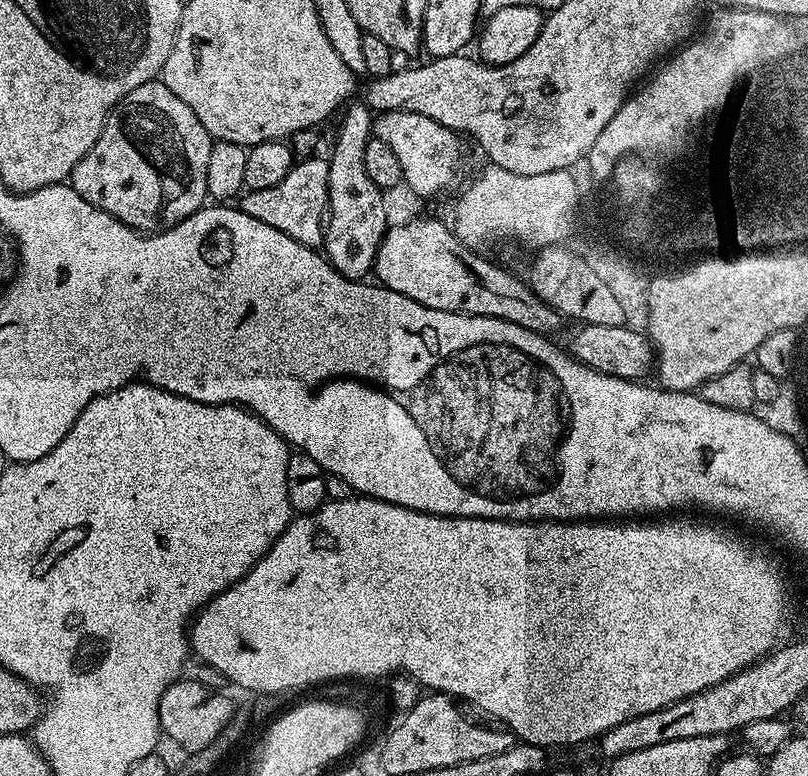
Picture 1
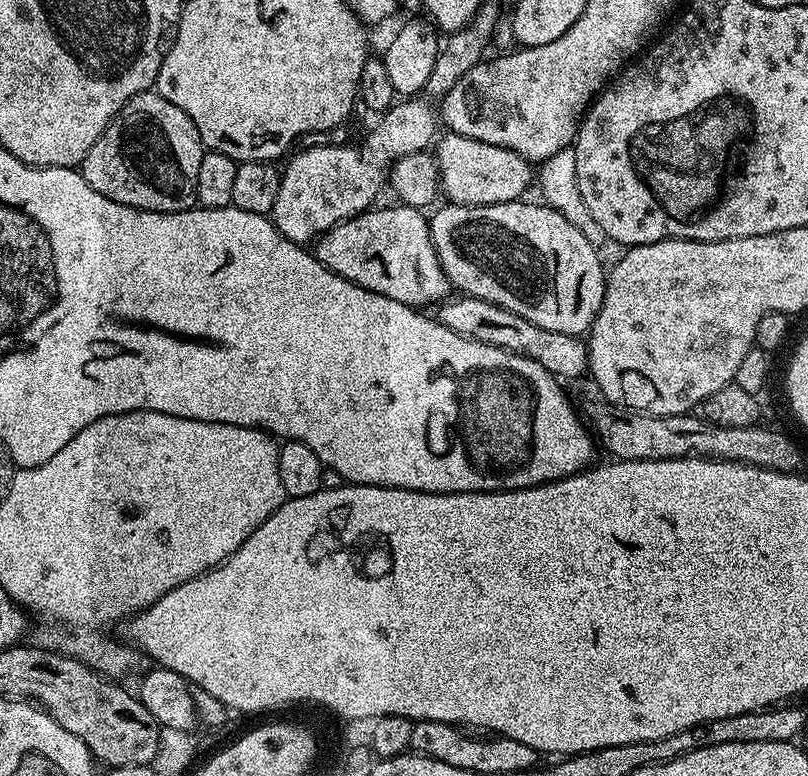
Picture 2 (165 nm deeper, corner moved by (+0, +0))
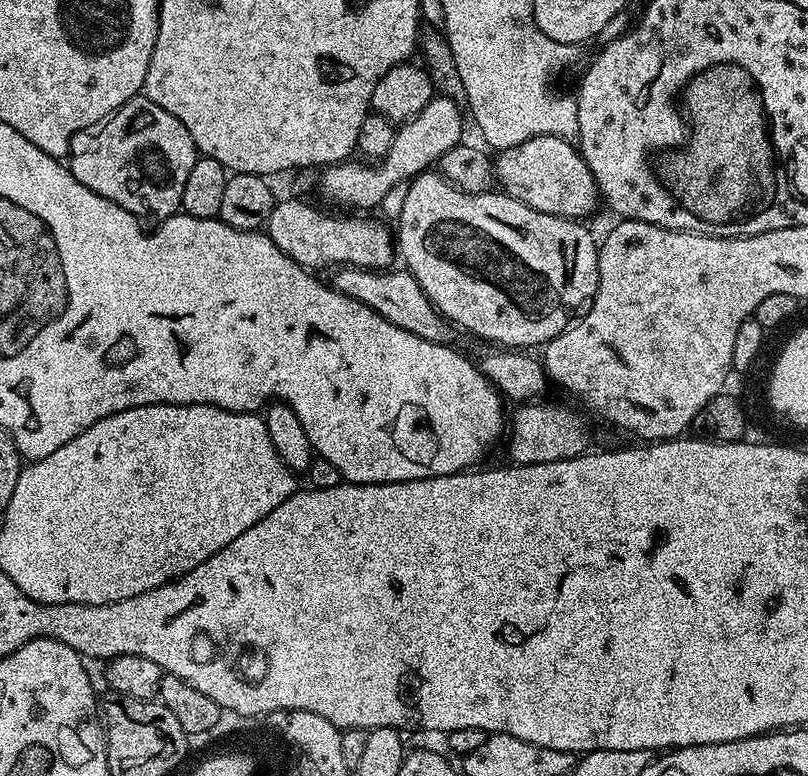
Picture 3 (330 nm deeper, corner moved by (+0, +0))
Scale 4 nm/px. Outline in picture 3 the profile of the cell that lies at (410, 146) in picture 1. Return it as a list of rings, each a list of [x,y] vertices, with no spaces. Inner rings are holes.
[[[535,136],[513,148],[505,148],[495,157],[496,179],[504,195],[513,196],[539,212],[580,220],[598,204],[598,189],[590,166],[586,166],[580,149],[563,136]]]

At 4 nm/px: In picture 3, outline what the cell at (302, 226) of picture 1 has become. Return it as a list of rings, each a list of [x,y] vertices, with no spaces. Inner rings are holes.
[[[436,94],[425,108],[418,113],[413,120],[403,121],[396,128],[396,137],[387,151],[384,159],[375,161],[374,163],[366,163],[360,160],[341,161],[337,165],[329,165],[323,169],[318,180],[319,191],[322,190],[323,196],[342,206],[354,206],[356,210],[364,210],[360,208],[376,207],[400,182],[415,179],[428,167],[431,167],[442,154],[446,154],[446,150],[450,150],[453,146],[461,143],[465,139],[464,136],[464,116],[461,105],[454,103],[450,98]]]

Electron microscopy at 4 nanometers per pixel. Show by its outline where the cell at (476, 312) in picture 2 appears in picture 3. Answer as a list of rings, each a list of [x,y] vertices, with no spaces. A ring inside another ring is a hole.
[[[340,266],[335,269],[336,277],[330,280],[331,287],[336,288],[342,294],[370,306],[386,322],[414,334],[418,338],[426,338],[431,344],[448,344],[449,321],[432,304],[432,300],[422,290],[422,286],[413,278],[407,270],[392,272],[393,270],[373,270],[370,268],[349,268]]]

